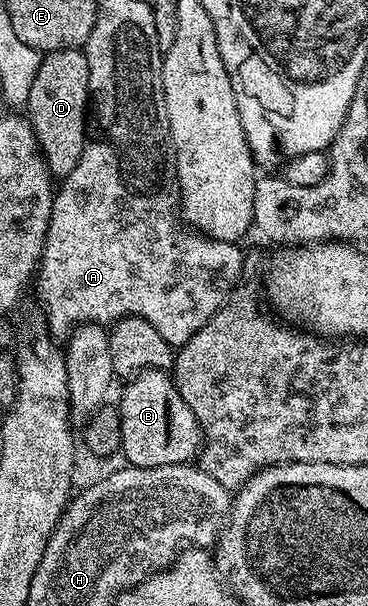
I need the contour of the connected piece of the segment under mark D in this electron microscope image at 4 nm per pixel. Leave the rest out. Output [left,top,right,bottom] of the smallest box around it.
[24,49,90,179]

